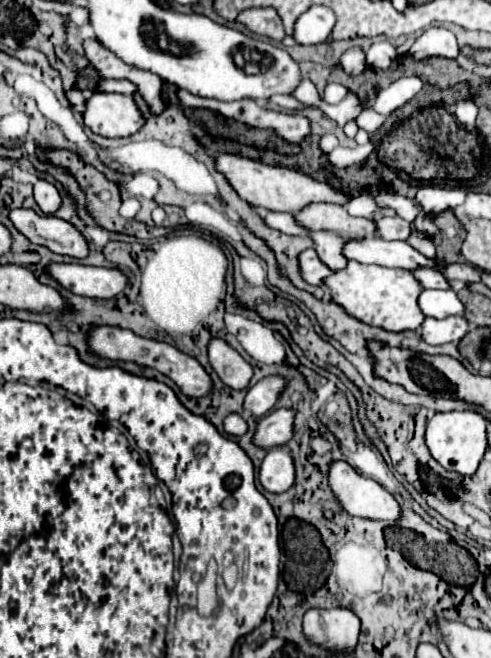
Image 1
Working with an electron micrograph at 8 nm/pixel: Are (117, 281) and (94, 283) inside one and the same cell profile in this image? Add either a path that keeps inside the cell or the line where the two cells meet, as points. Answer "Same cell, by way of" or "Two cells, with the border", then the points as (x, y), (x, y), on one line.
Same cell, by way of (105, 278)

